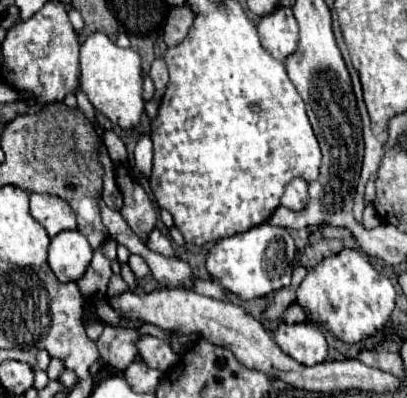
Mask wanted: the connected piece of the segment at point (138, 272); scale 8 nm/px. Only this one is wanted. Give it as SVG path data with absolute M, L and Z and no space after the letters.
M130 255L130 267L132 267L132 271L134 271L134 275L136 275L138 279L150 273L146 261L144 261L140 255Z

